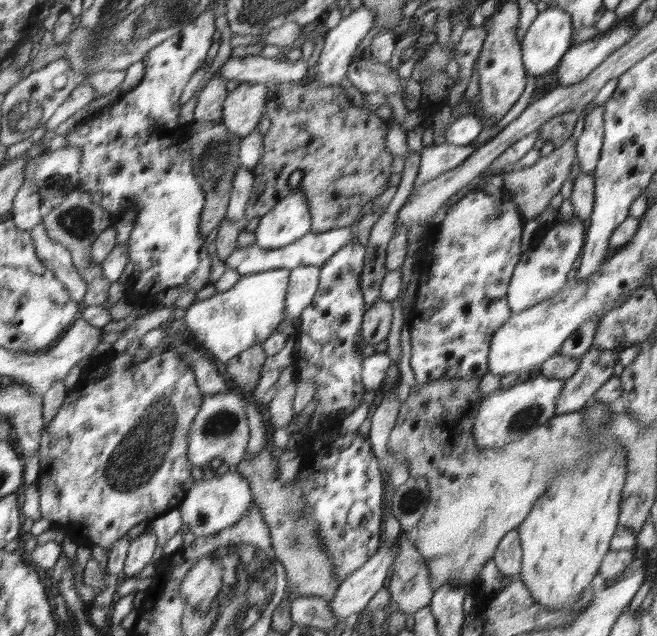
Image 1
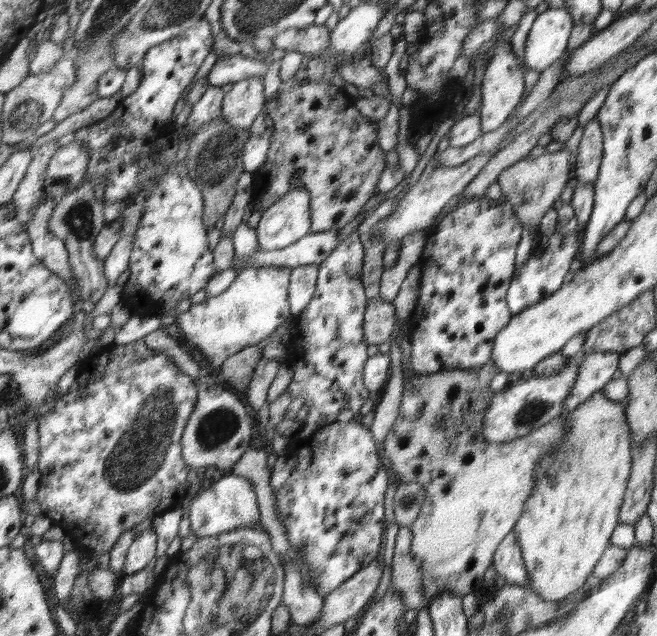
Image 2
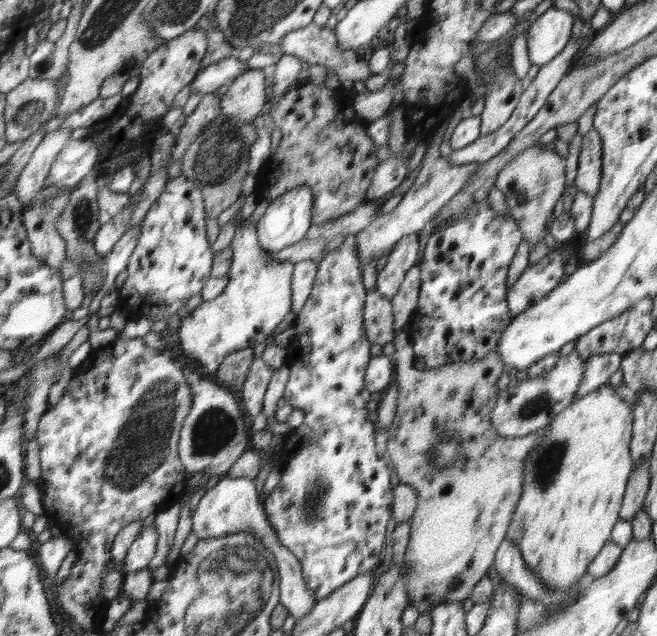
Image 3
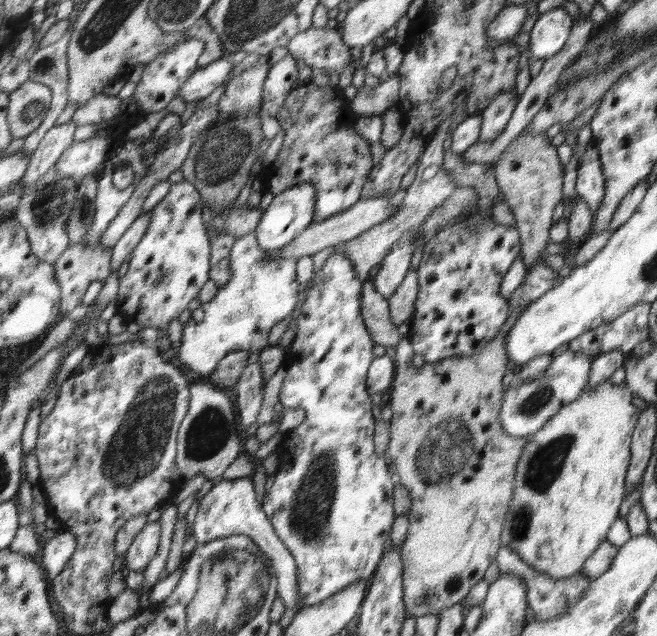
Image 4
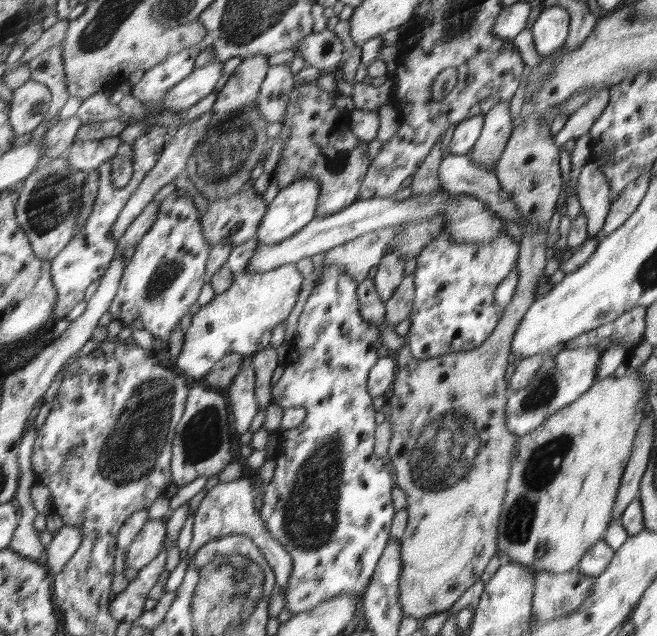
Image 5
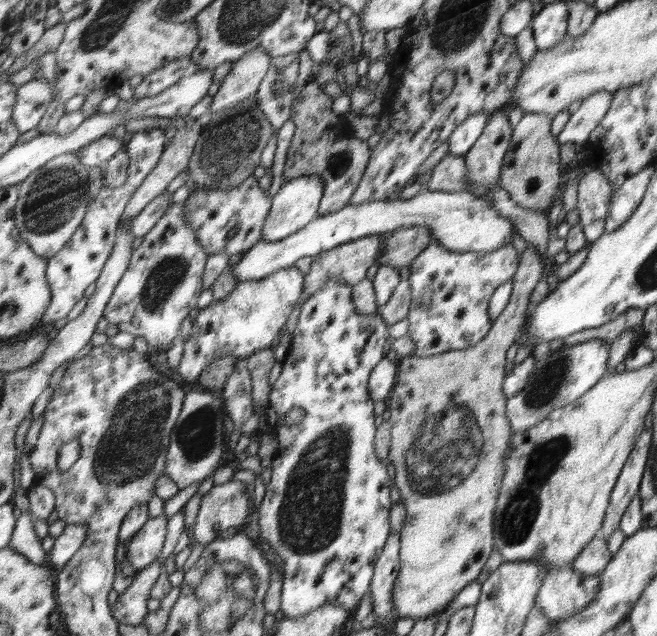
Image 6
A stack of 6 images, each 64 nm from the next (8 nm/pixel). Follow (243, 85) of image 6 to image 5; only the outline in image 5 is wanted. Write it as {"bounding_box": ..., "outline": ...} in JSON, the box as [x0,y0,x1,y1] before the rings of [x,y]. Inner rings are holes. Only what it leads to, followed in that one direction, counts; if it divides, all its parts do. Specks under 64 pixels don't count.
{"bounding_box":[212,55,268,112],"outline":[[[266,55],[244,57],[218,92],[212,111],[238,112],[248,104],[256,104],[268,68]]]}

